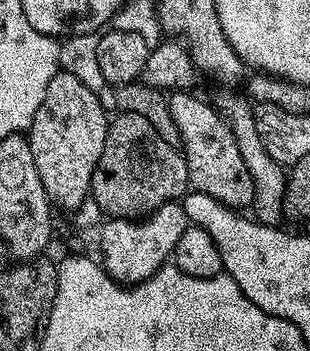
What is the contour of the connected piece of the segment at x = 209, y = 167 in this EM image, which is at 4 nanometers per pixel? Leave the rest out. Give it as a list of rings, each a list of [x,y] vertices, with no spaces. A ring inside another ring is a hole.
[[[176,90],[168,96],[170,115],[174,118],[174,126],[178,126],[182,164],[186,169],[188,183],[202,194],[210,194],[227,208],[244,210],[256,199],[252,175],[248,173],[246,162],[242,162],[242,150],[238,150],[238,142],[234,142],[234,134],[228,121],[215,107],[212,108],[204,100],[199,100],[188,90]]]

